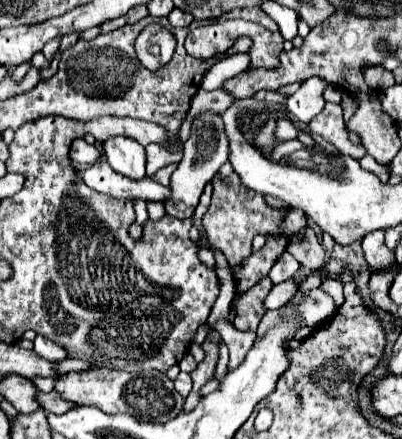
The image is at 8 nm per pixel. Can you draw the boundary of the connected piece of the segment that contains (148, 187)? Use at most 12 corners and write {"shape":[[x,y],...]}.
{"shape":[[107,162],[87,168],[89,188],[113,198],[165,200],[169,187],[117,174]]}

